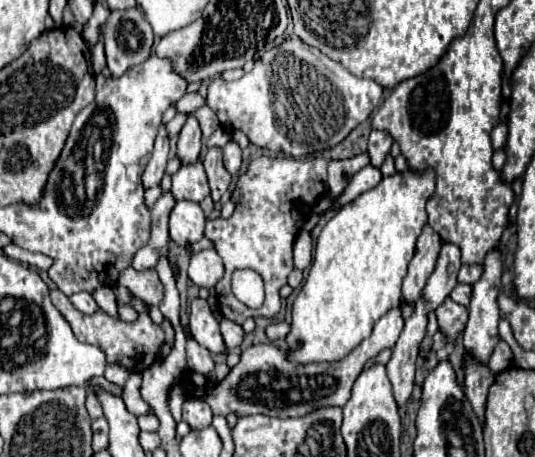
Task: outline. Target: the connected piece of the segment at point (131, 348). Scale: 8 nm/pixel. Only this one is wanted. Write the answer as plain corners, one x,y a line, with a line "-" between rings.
59,289
51,291
51,301
63,313
63,317
71,323
75,337
79,341
83,341
83,343
97,345
105,353
107,363
123,365
131,373
143,373
145,369
149,369
161,357
159,353
161,353
163,343
165,343
165,333
163,333
163,329
159,325
155,325
151,321
151,317
147,313
141,313
137,317
137,321
133,321
133,323
127,323
127,321
123,321
119,317
111,317
103,309
97,309
97,313
85,315
79,309
75,309
71,305
69,297
65,293
61,293

